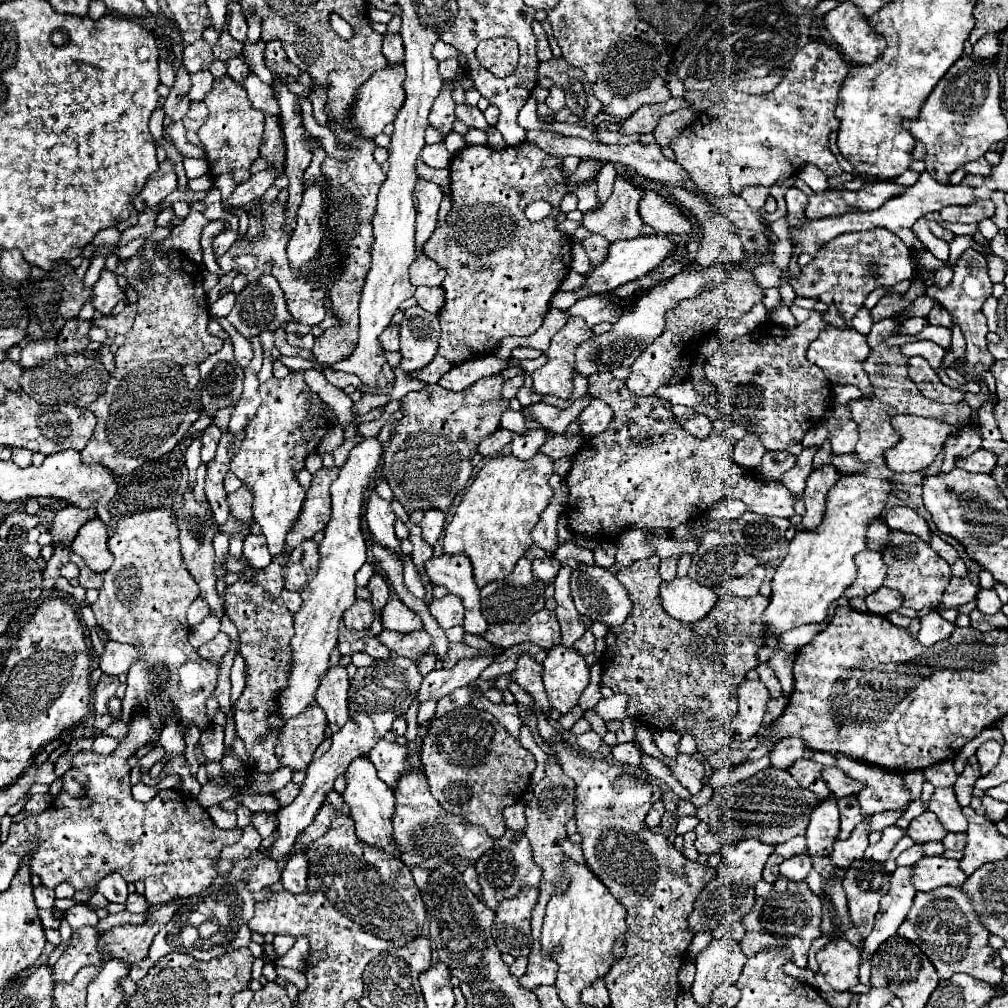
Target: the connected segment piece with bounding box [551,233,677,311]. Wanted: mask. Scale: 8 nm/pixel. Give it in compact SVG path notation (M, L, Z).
M657 233L657 235L641 235L641 237L635 237L635 239L615 241L615 243L611 243L611 247L609 247L607 261L605 261L601 267L597 267L595 271L591 271L591 273L587 275L587 285L585 285L581 291L577 291L577 293L557 291L555 297L551 299L551 307L557 307L557 309L563 309L563 311L565 311L565 309L573 307L575 301L581 299L581 297L595 295L595 293L597 293L597 295L599 295L599 293L609 293L609 291L617 289L619 285L625 285L625 283L629 283L629 281L635 281L635 279L647 275L649 271L657 269L669 255L675 253L675 247L677 247L677 245L675 245L669 237L659 235L659 233Z

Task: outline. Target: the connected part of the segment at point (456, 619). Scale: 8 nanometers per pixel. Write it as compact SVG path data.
M445 595L443 599L433 601L429 605L429 611L443 629L451 629L463 623L463 603L455 595Z

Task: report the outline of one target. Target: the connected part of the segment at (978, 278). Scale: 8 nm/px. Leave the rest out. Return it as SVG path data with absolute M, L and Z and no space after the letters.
M967 249L959 263L953 267L953 279L947 287L939 288L936 285L932 285L927 288L926 294L935 301L939 301L949 313L951 317L957 319L965 339L967 339L967 351L965 351L965 359L963 359L963 367L967 371L965 377L961 377L953 367L947 369L947 375L955 381L955 383L969 383L969 381L981 381L983 377L983 371L991 371L995 359L993 355L987 351L987 341L985 341L985 335L987 335L987 321L985 321L985 315L981 313L981 305L985 303L985 299L991 295L991 281L989 281L989 275L987 275L987 261L981 253L977 253L975 249Z

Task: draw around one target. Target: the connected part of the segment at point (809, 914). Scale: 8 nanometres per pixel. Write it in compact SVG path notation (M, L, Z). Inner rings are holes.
M779 875L773 883L773 891L765 901L765 907L769 907L773 913L765 913L765 911L753 911L755 919L759 915L761 921L761 931L759 933L749 933L749 925L745 925L745 937L739 941L741 949L747 957L755 955L757 951L765 949L765 947L789 947L793 951L793 963L797 967L807 967L807 951L811 947L811 943L821 935L821 901L817 897L817 893L811 891L807 881L791 881L783 875ZM775 939L785 939L785 941L775 941Z

